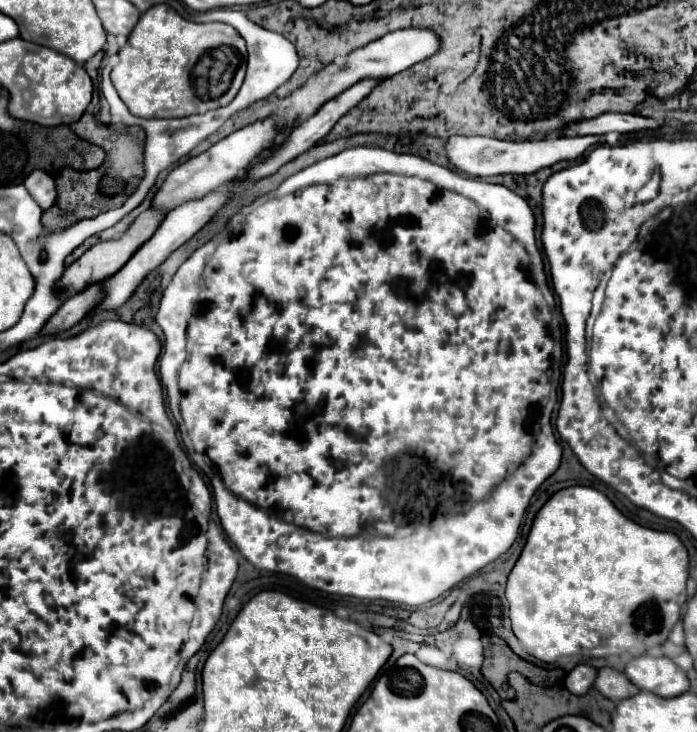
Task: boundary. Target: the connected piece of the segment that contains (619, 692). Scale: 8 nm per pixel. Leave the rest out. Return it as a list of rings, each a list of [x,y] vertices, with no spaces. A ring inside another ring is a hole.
[[[603,667],[599,669],[599,675],[597,675],[597,685],[595,685],[605,697],[613,699],[613,701],[621,701],[625,697],[631,697],[631,695],[637,695],[641,689],[631,683],[627,679],[627,675],[623,671],[617,671],[617,669],[611,669],[611,667]]]

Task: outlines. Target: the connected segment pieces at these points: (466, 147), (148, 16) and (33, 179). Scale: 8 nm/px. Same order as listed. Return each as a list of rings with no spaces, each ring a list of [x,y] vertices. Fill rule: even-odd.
[[[577,135],[577,137],[555,137],[541,141],[499,141],[491,137],[449,137],[447,157],[449,161],[471,177],[491,177],[491,175],[533,175],[539,169],[551,167],[559,161],[579,159],[589,147],[605,143],[603,135]]]
[[[153,5],[147,9],[133,33],[129,35],[127,45],[119,51],[121,63],[111,71],[111,81],[137,117],[185,117],[193,113],[207,113],[231,103],[243,83],[247,67],[247,49],[245,39],[227,23],[191,23],[185,21],[179,13],[171,11],[169,5]]]
[[[35,169],[27,179],[25,179],[25,187],[31,193],[31,197],[43,207],[49,209],[55,203],[55,179],[43,171],[43,169]]]

